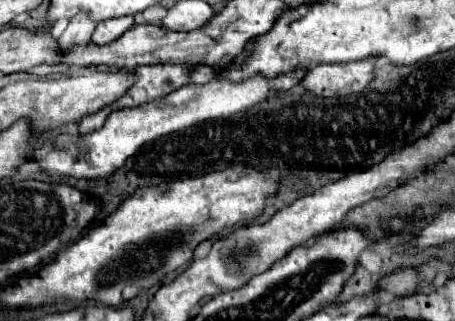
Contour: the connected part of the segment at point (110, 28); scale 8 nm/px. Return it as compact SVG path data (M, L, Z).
M125 16L121 20L105 20L105 24L97 24L91 42L101 46L101 44L109 44L113 40L117 40L125 30L129 30L133 26L133 18Z

